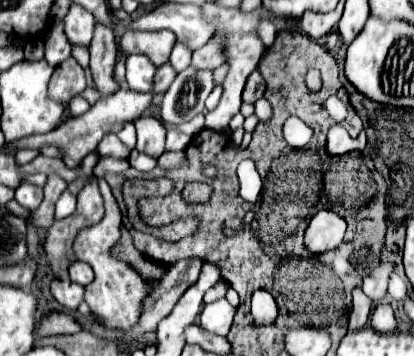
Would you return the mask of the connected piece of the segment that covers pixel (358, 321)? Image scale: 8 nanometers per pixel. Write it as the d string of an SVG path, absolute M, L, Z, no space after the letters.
M354 289L352 293L354 301L352 301L352 311L350 311L350 323L348 323L348 331L358 331L368 323L370 311L372 311L372 303L370 299L362 293L362 289Z

